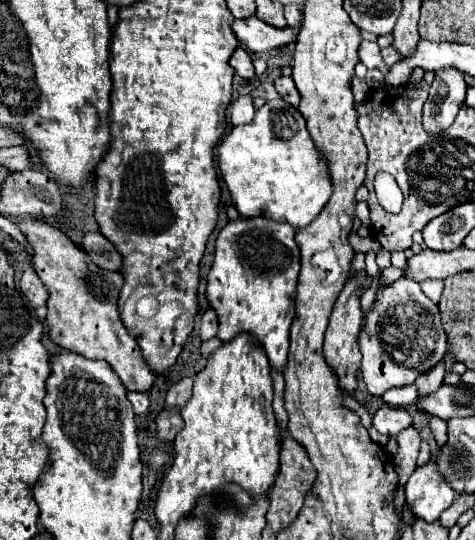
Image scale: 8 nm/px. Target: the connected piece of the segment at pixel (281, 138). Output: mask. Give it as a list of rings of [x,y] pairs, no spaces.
[[[284,99],[268,101],[250,123],[232,127],[216,147],[216,163],[242,217],[266,217],[300,229],[316,219],[332,195],[328,167],[312,147],[304,117]]]

